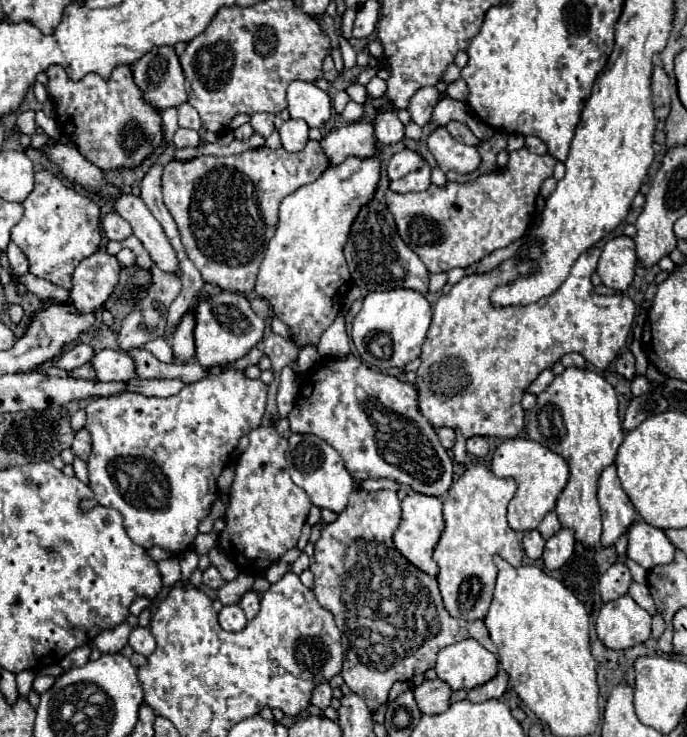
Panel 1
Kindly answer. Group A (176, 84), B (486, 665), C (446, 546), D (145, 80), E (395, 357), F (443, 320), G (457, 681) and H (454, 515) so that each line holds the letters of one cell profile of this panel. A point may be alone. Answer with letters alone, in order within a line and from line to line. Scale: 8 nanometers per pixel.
A D
B G
C H
E
F

